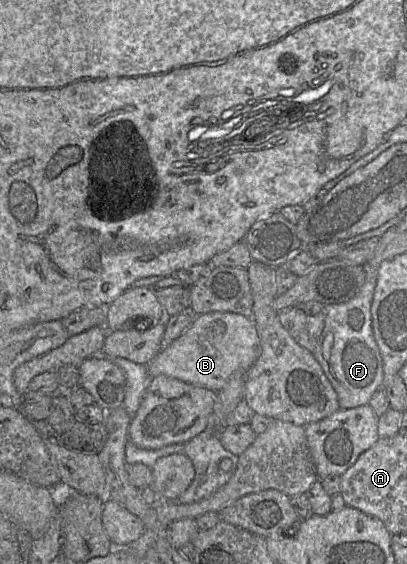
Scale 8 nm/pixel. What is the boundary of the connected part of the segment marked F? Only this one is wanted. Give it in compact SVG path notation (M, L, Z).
M369 272L367 280L352 299L340 304L324 304L324 328L312 354L336 391L340 409L367 405L375 391L383 388L383 363L371 317L376 282L375 272Z

